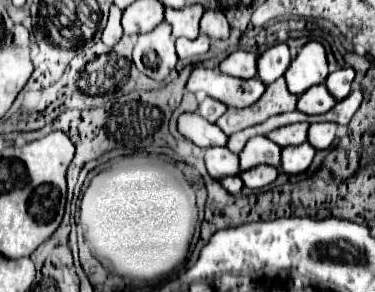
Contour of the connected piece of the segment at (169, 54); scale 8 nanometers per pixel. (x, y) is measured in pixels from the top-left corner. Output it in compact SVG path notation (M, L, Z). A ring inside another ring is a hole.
M162 22L152 32L140 34L134 46L136 68L154 80L164 80L178 62L174 38L170 32L172 26L168 26L168 22Z

